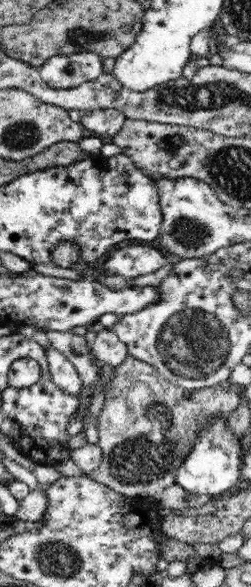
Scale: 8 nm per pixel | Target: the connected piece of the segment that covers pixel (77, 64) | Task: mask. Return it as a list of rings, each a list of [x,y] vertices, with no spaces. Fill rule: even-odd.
[[[95,53],[53,56],[41,64],[39,72],[43,82],[51,88],[77,88],[104,73],[103,58]]]

